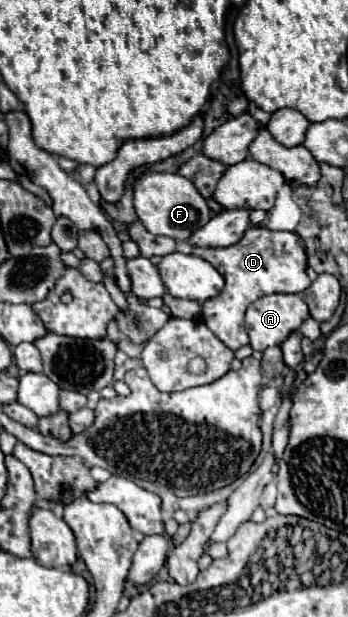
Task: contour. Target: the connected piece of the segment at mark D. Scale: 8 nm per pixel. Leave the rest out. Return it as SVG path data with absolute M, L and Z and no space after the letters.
M266 227L248 229L246 235L230 247L194 247L194 255L212 263L224 277L226 285L220 295L202 303L202 317L206 327L232 351L248 345L244 313L256 299L272 293L302 293L310 287L306 275L308 257L296 233L270 231Z

